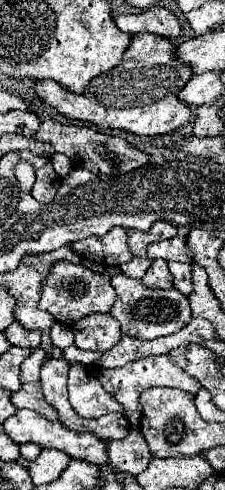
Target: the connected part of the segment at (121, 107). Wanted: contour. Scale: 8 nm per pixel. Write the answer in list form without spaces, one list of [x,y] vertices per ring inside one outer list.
[[[135,34],[131,40],[131,46],[127,48],[127,54],[123,56],[123,62],[115,66],[113,70],[95,78],[83,94],[75,94],[53,80],[37,82],[35,94],[41,100],[45,100],[45,104],[53,106],[59,114],[73,118],[73,120],[85,120],[85,122],[91,122],[103,128],[119,128],[119,130],[133,132],[139,136],[163,136],[191,122],[189,106],[179,100],[179,90],[191,80],[191,76],[193,76],[191,66],[183,66],[183,62],[175,58],[175,44],[169,38],[163,38],[157,34]]]

